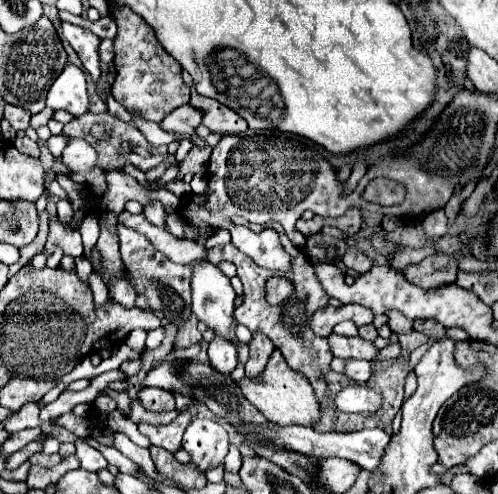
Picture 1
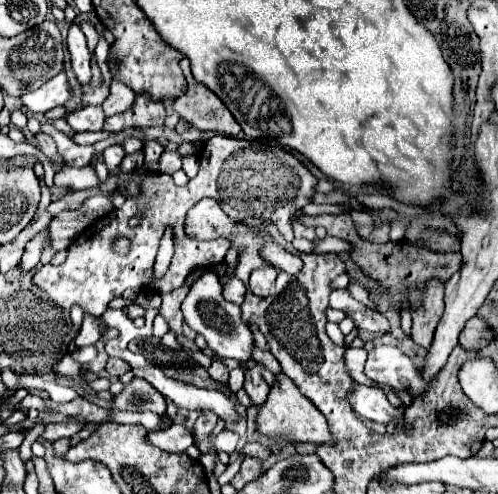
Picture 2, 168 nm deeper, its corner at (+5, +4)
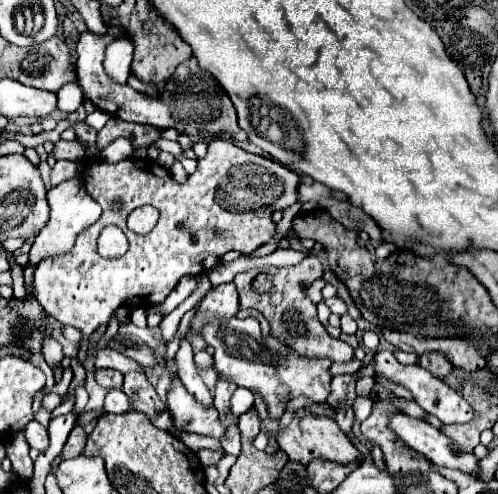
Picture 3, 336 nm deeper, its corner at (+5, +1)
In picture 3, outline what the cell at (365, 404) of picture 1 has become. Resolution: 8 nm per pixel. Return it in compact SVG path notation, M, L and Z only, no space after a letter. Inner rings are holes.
M397 412L389 414L389 428L401 442L411 446L415 452L421 452L439 466L455 468L471 476L475 474L475 470L479 470L479 460L475 458L475 454L455 454L451 440L425 420Z

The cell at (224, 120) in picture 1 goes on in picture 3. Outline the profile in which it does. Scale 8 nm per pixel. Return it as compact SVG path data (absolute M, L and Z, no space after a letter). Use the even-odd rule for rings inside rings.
M81 32L79 40L77 40L77 80L81 90L87 94L87 98L103 112L115 116L119 110L119 116L125 116L127 112L131 112L133 122L137 124L151 124L157 128L175 128L181 134L199 134L201 138L209 140L209 138L223 138L223 140L233 140L233 142L241 142L247 140L247 134L239 128L237 124L237 114L235 114L235 106L231 104L231 100L227 100L227 94L223 92L223 88L215 82L215 78L211 78L211 74L203 72L197 66L195 58L185 60L175 74L169 78L169 82L165 84L163 94L159 94L159 98L147 98L145 94L133 90L131 86L119 86L113 80L109 80L109 76L103 72L103 58L105 58L105 46L111 42L111 36L97 36L93 32Z

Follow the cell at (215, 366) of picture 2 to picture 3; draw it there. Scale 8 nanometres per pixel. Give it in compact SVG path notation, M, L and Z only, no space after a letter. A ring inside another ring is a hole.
M217 380L217 384L215 384L215 408L219 410L219 414L221 414L221 422L223 422L223 426L229 426L229 424L233 424L233 422L237 422L237 416L231 416L229 414L229 398L231 398L231 394L235 392L235 384L233 382L225 382L225 380Z

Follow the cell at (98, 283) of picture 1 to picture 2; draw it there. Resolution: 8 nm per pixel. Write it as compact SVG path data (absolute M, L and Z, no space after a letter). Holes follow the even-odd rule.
M84 313L83 322L74 343L77 349L85 346L93 345L101 337L99 318L93 317L88 313Z

